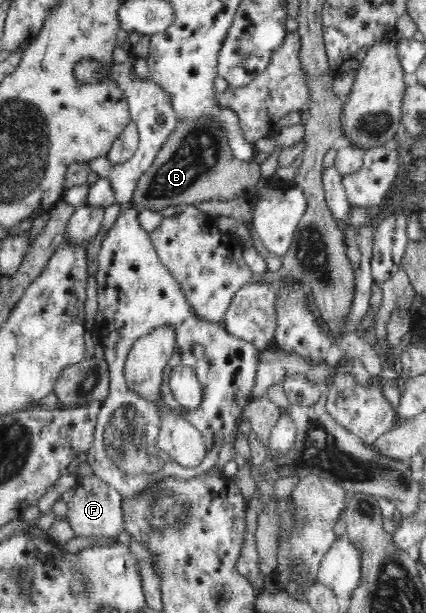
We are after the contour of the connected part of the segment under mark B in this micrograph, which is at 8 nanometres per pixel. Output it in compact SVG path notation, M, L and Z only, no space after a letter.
M207 116L196 120L183 118L178 122L160 154L139 179L131 200L137 212L162 211L169 206L181 208L194 202L215 200L216 197L225 201L250 197L250 192L260 181L260 165L254 161L241 162L233 156L230 139L220 124Z

